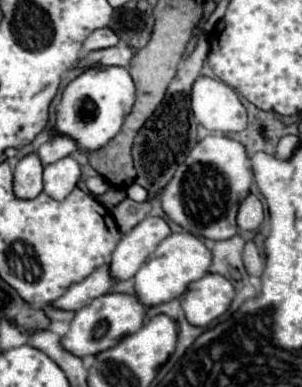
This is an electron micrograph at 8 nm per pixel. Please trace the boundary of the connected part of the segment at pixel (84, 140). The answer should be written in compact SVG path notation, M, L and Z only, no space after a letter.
M90 67L78 75L62 93L56 129L78 141L80 149L92 151L104 147L122 127L122 121L134 105L134 83L124 67Z

